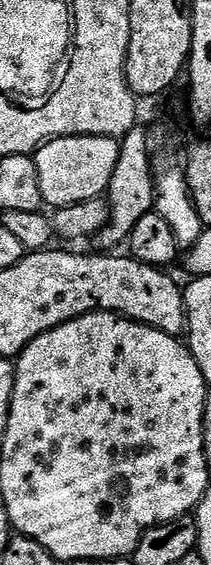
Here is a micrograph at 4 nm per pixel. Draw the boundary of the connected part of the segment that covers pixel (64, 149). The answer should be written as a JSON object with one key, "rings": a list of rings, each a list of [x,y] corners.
{"rings":[[[57,136],[39,145],[33,159],[44,205],[54,210],[103,196],[111,187],[113,170],[117,170],[119,146],[114,136]]]}

